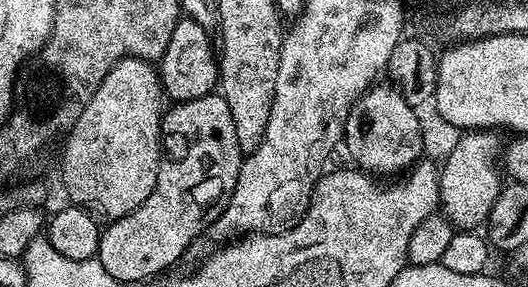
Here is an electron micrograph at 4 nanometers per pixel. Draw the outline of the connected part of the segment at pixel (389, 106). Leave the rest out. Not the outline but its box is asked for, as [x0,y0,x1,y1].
[344,83,426,175]

